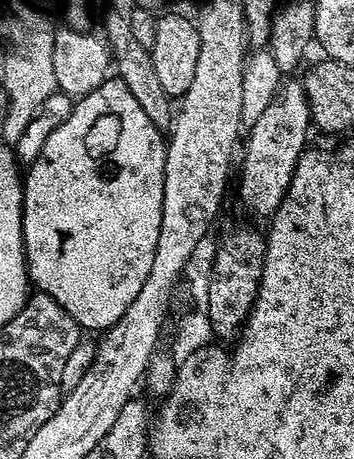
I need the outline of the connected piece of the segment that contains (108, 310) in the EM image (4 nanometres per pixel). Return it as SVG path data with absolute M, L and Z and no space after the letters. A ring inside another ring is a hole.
M108 78L103 84L87 96L80 96L74 101L74 108L69 118L53 130L45 139L45 146L40 154L26 169L23 177L23 245L27 255L27 275L30 283L38 291L44 292L57 306L64 308L67 313L79 323L80 329L99 328L106 330L117 323L133 306L133 298L145 286L145 278L149 278L149 270L153 267L153 254L157 254L157 234L161 234L161 206L165 198L165 158L167 157L167 140L164 133L149 117L133 94L129 94L129 86L118 78Z

